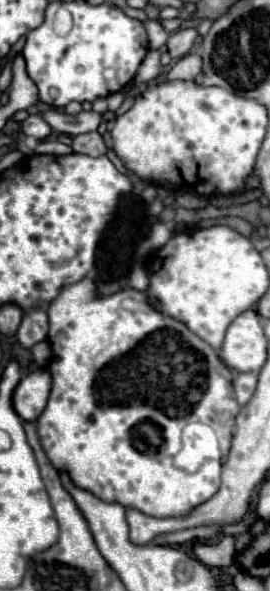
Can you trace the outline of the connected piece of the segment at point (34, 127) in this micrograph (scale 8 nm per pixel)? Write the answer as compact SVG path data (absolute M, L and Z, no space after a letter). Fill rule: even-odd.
M29 114L21 122L21 130L23 130L25 136L33 136L37 140L45 140L51 134L51 126L43 120L41 114Z

